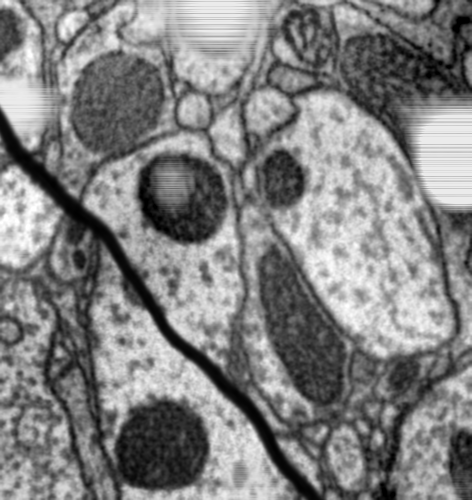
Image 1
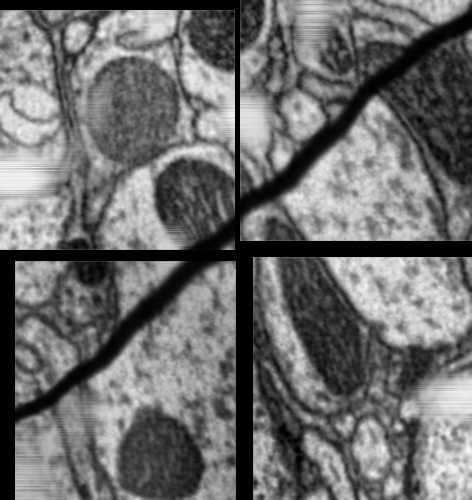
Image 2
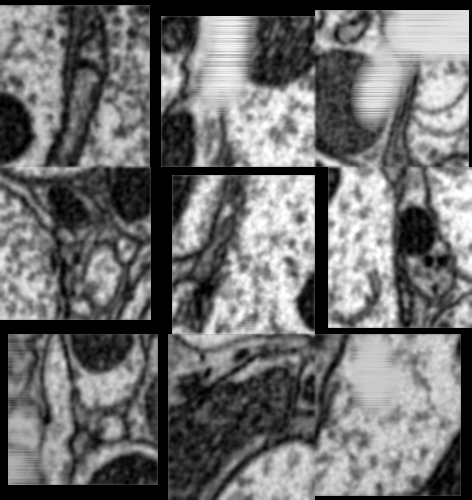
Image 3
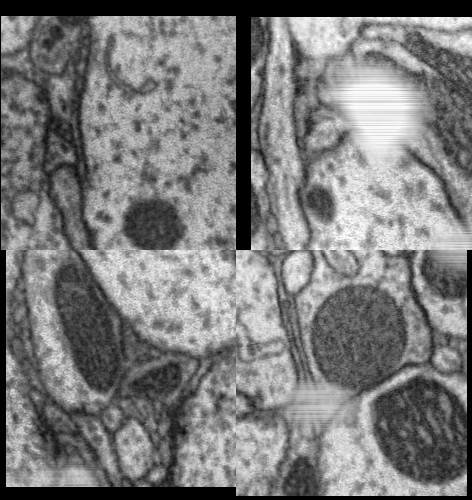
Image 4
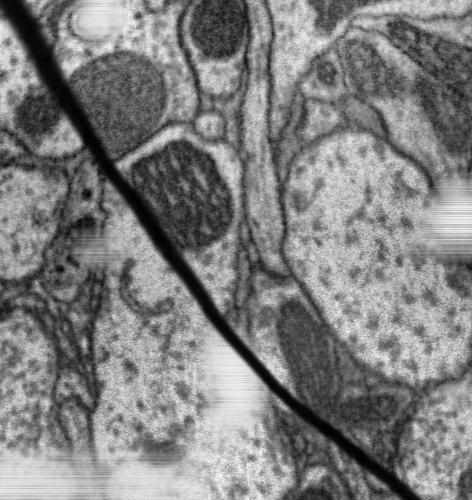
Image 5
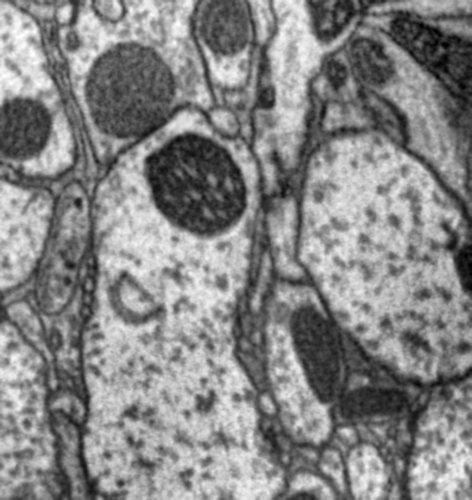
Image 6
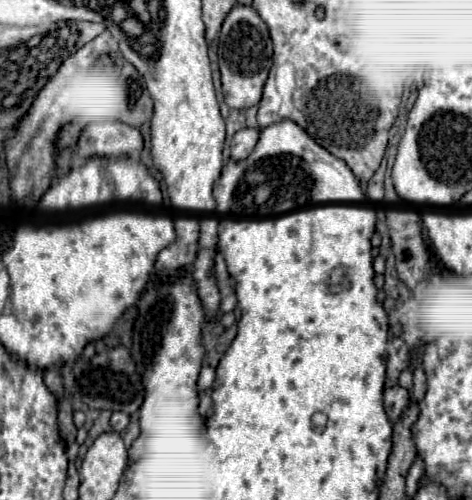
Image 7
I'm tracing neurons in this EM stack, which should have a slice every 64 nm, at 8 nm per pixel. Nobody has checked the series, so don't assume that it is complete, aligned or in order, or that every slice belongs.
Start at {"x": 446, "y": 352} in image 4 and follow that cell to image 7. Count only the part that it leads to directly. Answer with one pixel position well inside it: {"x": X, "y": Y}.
{"x": 241, "y": 145}

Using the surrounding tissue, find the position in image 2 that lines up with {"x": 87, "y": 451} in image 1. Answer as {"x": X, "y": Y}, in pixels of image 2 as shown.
{"x": 82, "y": 460}

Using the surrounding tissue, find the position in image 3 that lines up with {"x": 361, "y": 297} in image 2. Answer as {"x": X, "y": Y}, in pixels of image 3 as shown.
{"x": 419, "y": 466}

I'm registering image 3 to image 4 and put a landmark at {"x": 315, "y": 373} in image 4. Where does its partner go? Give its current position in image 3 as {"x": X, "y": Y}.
{"x": 383, "y": 138}

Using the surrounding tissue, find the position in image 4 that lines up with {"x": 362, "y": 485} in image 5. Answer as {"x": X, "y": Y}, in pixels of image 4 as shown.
{"x": 119, "y": 481}

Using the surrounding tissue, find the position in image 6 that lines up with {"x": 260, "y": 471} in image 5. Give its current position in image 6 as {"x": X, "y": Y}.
{"x": 250, "y": 479}

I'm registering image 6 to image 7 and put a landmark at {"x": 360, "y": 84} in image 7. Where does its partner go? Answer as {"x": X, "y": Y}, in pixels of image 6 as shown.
{"x": 111, "y": 63}

